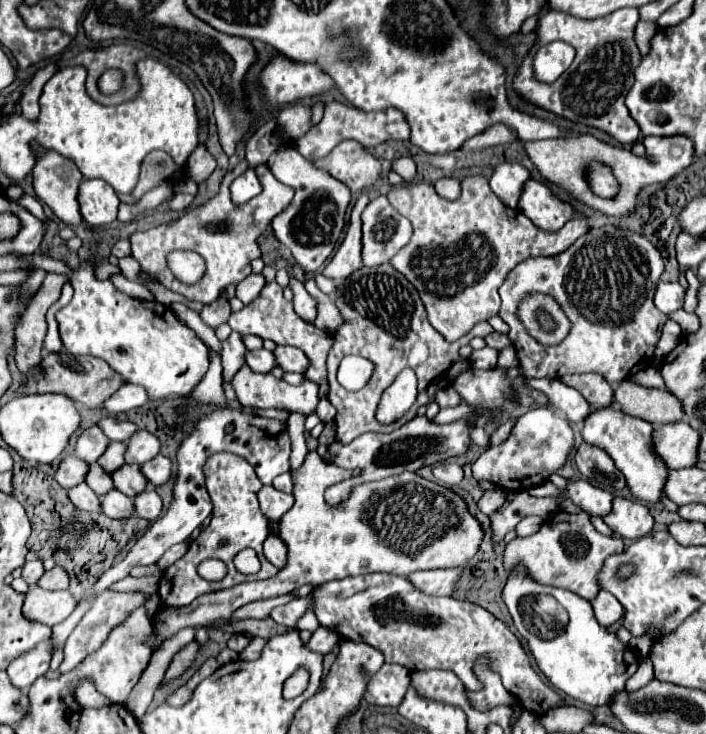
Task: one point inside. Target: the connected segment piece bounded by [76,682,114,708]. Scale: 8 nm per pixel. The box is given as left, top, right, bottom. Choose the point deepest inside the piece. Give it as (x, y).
(87, 694)

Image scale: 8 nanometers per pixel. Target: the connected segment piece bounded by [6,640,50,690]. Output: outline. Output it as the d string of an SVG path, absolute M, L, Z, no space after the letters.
M50 640L30 650L30 654L22 654L22 658L18 658L18 662L12 662L6 672L14 688L28 690L38 676L44 676L48 672L48 664L50 664Z

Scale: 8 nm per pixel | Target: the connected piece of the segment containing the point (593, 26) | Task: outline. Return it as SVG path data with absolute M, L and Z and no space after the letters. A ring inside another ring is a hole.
M622 8L622 10L616 10L614 14L594 20L574 18L562 12L554 12L554 10L540 16L536 42L526 54L522 66L518 68L516 78L512 80L514 92L522 100L542 110L548 110L560 118L598 128L614 136L620 144L636 142L640 138L640 130L624 106L626 90L630 90L630 82L634 82L632 72L634 72L634 66L638 66L638 58L640 58L640 52L634 44L636 22L638 22L636 8ZM552 40L562 40L566 44L572 44L576 48L576 58L572 66L568 68L568 82L554 82L550 86L542 86L540 82L534 82L532 56L534 56L536 46L548 44ZM556 86L564 92L554 92Z

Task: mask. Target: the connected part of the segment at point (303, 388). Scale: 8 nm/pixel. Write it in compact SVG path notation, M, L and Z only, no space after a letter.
M242 366L234 374L232 388L242 404L256 408L284 408L288 412L312 414L318 404L318 386L312 380L304 378L300 386L290 386L271 373L252 372L248 366Z

